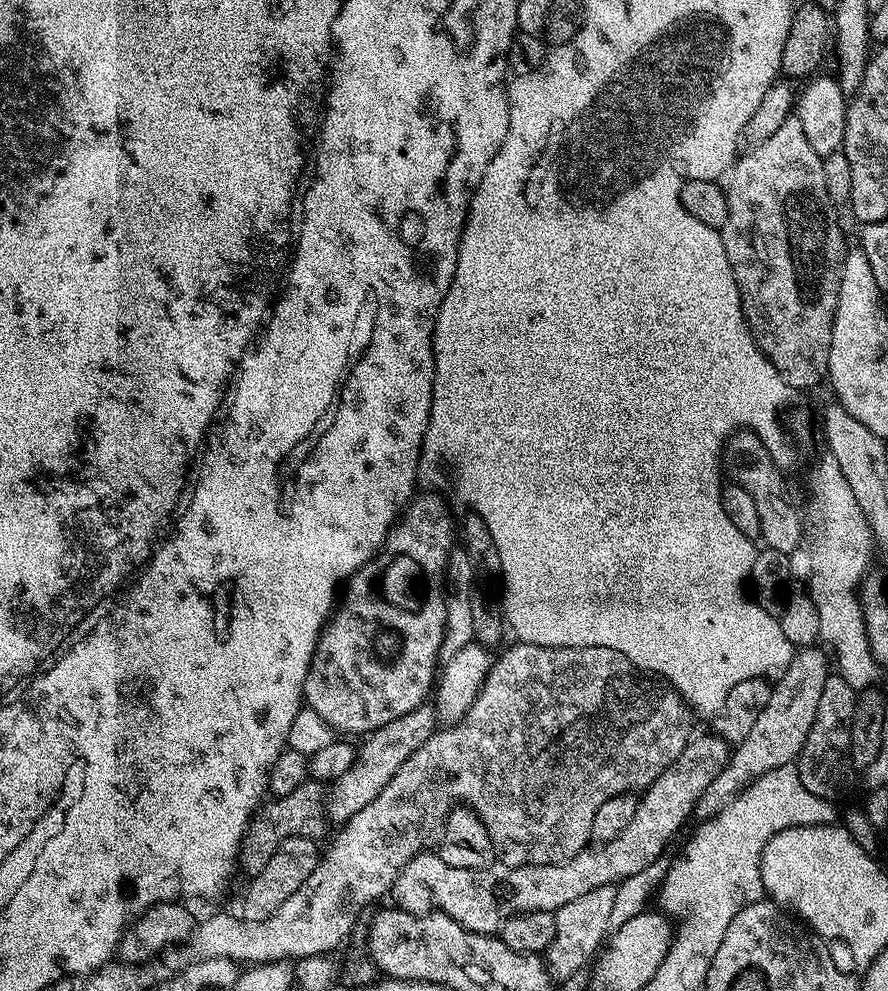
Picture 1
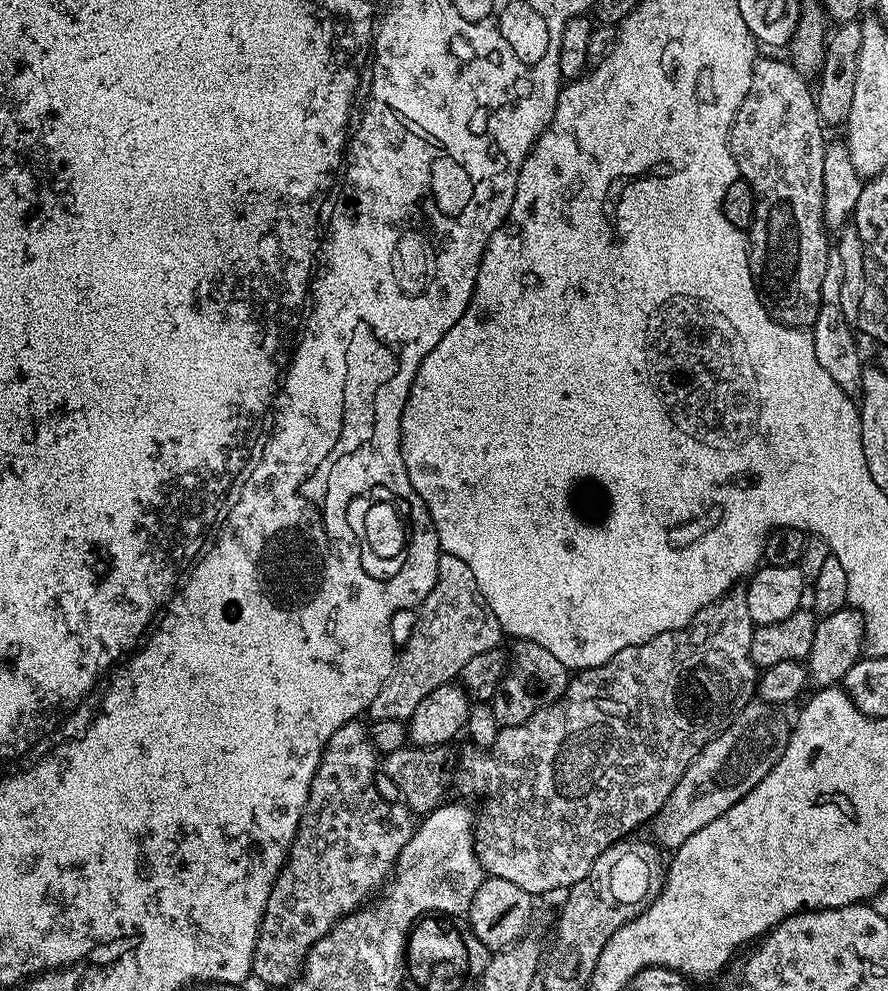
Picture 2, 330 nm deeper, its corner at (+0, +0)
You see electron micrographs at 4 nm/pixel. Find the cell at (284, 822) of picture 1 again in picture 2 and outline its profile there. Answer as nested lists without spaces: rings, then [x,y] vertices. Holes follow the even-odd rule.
[[[405,746],[383,753],[376,769],[376,789],[382,798],[405,804],[417,817],[423,818],[445,803],[448,787],[454,784],[454,772],[448,769],[447,747],[414,748]]]

